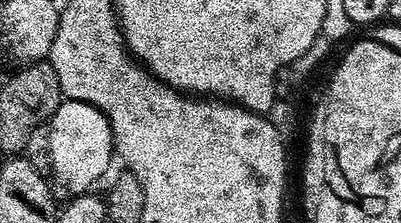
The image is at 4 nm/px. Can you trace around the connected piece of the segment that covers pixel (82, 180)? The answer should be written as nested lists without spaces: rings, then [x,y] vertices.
[[[61,100],[56,114],[53,115],[50,128],[50,155],[52,156],[52,173],[66,188],[69,194],[79,195],[89,192],[93,188],[92,184],[103,175],[108,169],[108,164],[114,161],[114,146],[112,144],[112,128],[108,122],[107,115],[100,109],[96,109],[85,101]]]

